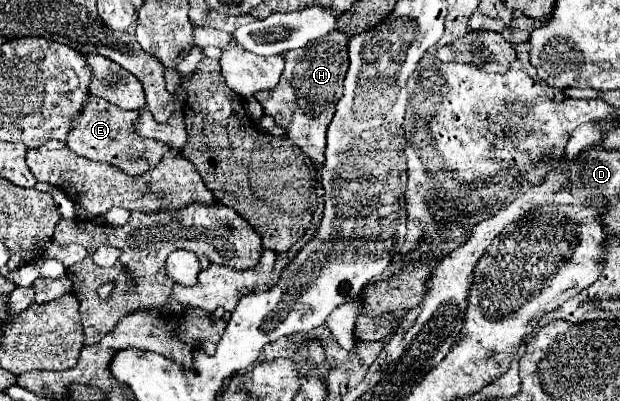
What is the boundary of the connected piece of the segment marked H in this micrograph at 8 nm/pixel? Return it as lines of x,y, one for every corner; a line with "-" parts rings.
332,30
326,36
314,40
302,50
286,54
286,68
276,88
270,92
256,92
256,100
262,104
266,116
272,116
276,126
288,128
288,138
298,144
312,160
324,160
326,128
334,116
336,102
342,98
342,82
348,70
348,36
340,30

